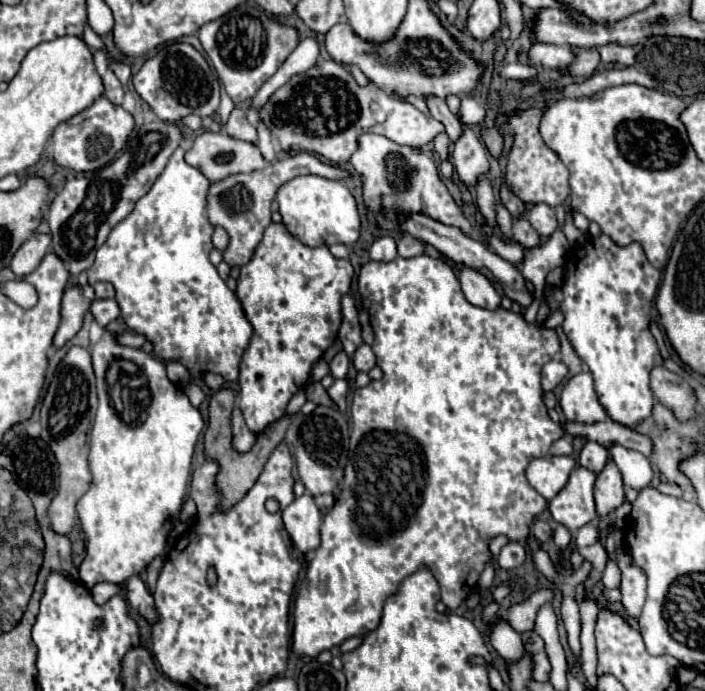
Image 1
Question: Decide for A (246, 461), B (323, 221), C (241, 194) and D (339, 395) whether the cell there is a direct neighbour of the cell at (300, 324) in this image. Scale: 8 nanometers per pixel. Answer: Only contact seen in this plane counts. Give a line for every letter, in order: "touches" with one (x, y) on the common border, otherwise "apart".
A: touches (271, 423)
B: touches (302, 241)
C: touches (257, 245)
D: apart

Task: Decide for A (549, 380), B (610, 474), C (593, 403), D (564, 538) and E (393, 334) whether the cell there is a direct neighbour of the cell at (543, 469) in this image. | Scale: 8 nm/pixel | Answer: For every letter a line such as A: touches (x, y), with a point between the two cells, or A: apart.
A: apart
B: apart
C: apart
D: apart
E: touches (528, 480)

